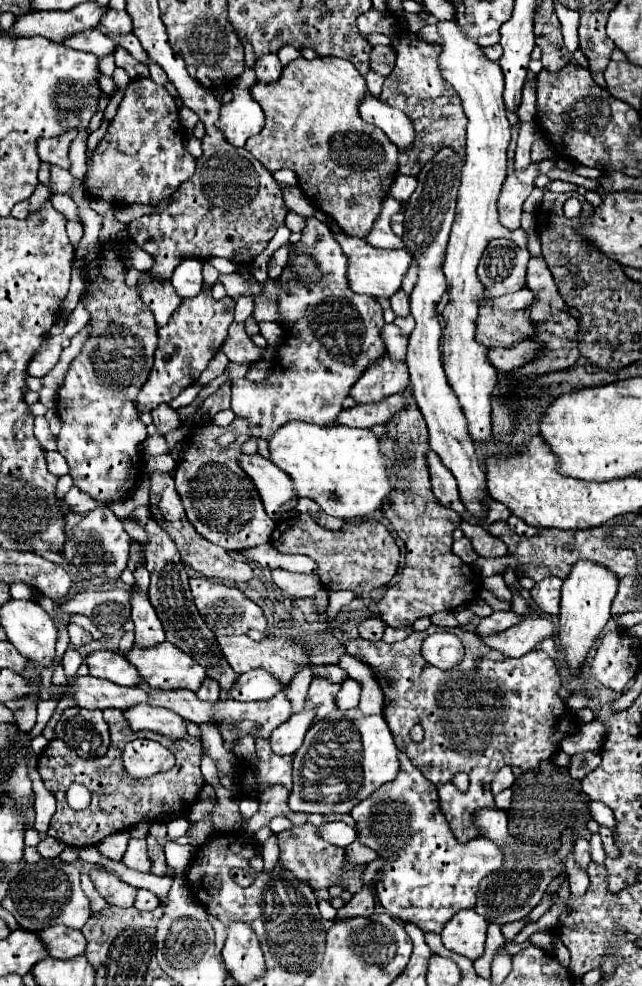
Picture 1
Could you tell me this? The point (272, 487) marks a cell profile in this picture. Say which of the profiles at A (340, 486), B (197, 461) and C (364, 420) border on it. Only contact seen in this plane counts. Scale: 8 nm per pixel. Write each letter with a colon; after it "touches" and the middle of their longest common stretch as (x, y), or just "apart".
A: touches (284, 473)
B: touches (255, 488)
C: apart

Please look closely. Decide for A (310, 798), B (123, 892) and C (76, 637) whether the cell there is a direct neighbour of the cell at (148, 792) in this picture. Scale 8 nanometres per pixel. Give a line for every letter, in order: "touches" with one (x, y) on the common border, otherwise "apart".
A: apart
B: apart
C: apart

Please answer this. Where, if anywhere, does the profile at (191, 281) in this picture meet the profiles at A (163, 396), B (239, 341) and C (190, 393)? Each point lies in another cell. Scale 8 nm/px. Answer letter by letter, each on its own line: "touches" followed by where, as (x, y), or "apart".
A: touches (194, 295)
B: apart
C: apart

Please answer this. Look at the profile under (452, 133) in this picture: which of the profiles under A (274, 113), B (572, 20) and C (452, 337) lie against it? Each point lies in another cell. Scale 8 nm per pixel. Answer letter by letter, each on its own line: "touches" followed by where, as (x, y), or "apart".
A: touches (397, 163)
B: apart
C: touches (457, 96)

